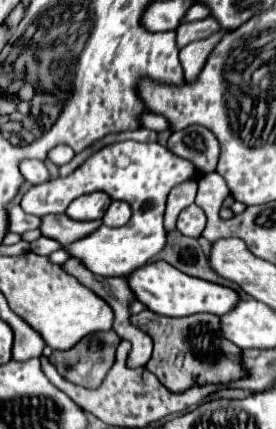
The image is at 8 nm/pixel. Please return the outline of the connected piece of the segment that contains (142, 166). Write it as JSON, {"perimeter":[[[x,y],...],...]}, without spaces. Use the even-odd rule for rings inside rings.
{"perimeter":[[[125,140],[99,150],[67,178],[55,178],[45,184],[31,186],[31,190],[21,200],[21,208],[27,214],[35,214],[33,206],[41,206],[45,208],[43,214],[49,214],[49,206],[67,206],[75,196],[83,196],[95,190],[107,192],[113,196],[113,200],[127,202],[133,208],[133,216],[123,228],[99,226],[91,236],[75,242],[73,248],[69,248],[69,254],[79,258],[93,274],[129,276],[149,258],[159,254],[159,250],[163,250],[167,244],[167,232],[163,228],[165,202],[169,192],[187,180],[199,180],[199,172],[195,170],[193,162],[171,154],[171,150],[157,142],[143,144]]]}

